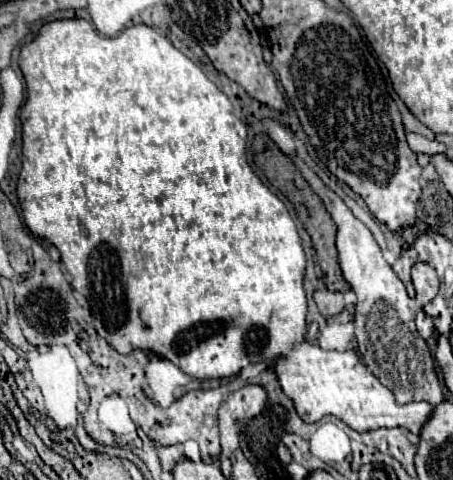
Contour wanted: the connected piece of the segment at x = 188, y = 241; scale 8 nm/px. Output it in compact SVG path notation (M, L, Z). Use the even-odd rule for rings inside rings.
M71 18L71 20L53 20L53 22L47 22L39 28L39 34L35 40L31 40L29 44L25 44L21 48L21 56L19 56L19 66L21 66L21 72L23 72L23 78L27 82L27 102L25 106L21 108L21 124L23 124L23 168L21 168L21 174L19 174L19 180L17 180L17 196L19 196L19 202L21 202L21 212L23 212L23 218L25 218L25 224L27 228L35 234L35 236L41 236L41 238L47 238L51 244L57 246L57 250L61 252L61 260L63 264L67 266L69 274L73 276L73 288L77 292L81 292L87 300L89 300L89 308L91 308L91 324L95 326L95 308L99 310L99 316L101 316L101 324L97 324L97 332L109 340L109 344L121 352L121 354L129 354L131 350L151 350L155 354L161 354L165 358L169 358L175 366L179 366L185 374L189 376L195 376L199 380L211 380L211 378L227 378L227 376L233 376L233 374L239 374L239 370L243 366L247 366L247 362L255 364L255 362L277 362L277 376L279 376L279 384L283 388L283 392L295 402L295 410L297 414L305 420L305 422L317 422L321 420L323 416L335 416L339 420L343 420L349 428L357 430L357 432L369 432L369 430L375 430L375 428L407 428L409 432L413 434L419 434L421 432L421 426L425 424L425 420L429 418L429 414L433 412L433 406L427 404L427 402L409 402L409 404L397 404L395 402L395 396L393 392L383 386L379 382L377 376L373 376L369 370L365 370L365 364L361 362L359 354L355 350L345 350L345 352L337 352L337 350L323 350L319 348L317 344L311 344L311 342L305 342L305 314L307 314L307 298L305 298L305 290L303 290L303 272L305 272L305 254L303 254L303 248L301 248L301 238L297 234L297 228L295 228L295 222L291 220L285 204L259 180L259 176L251 170L251 166L247 164L247 158L245 158L245 138L247 138L247 128L245 124L233 114L233 106L229 102L229 98L203 74L203 70L193 62L189 60L181 50L177 50L163 34L159 34L155 28L147 26L147 24L137 24L137 26L131 26L127 30L123 30L119 36L113 36L113 38L105 38L105 36L99 36L95 32L95 28L83 20L83 18ZM279 346L287 346L285 348L285 360L279 360Z

